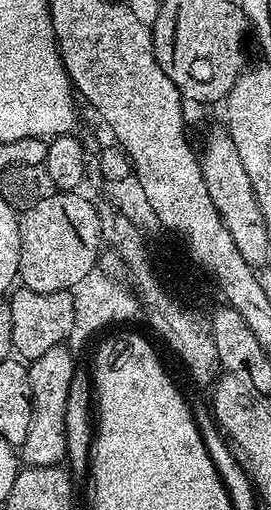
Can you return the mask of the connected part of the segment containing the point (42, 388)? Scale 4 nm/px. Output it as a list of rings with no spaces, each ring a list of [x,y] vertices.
[[[67,344],[55,345],[46,355],[28,365],[32,414],[30,428],[26,430],[26,443],[18,447],[18,457],[25,466],[50,467],[60,465],[68,453],[68,396],[72,393],[72,376],[76,365],[72,362],[73,350]]]

